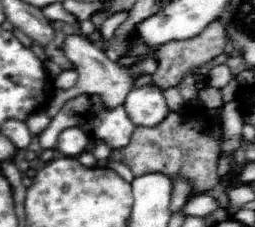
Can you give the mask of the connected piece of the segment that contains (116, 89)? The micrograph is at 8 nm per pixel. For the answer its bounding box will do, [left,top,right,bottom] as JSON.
[48,36,158,116]

